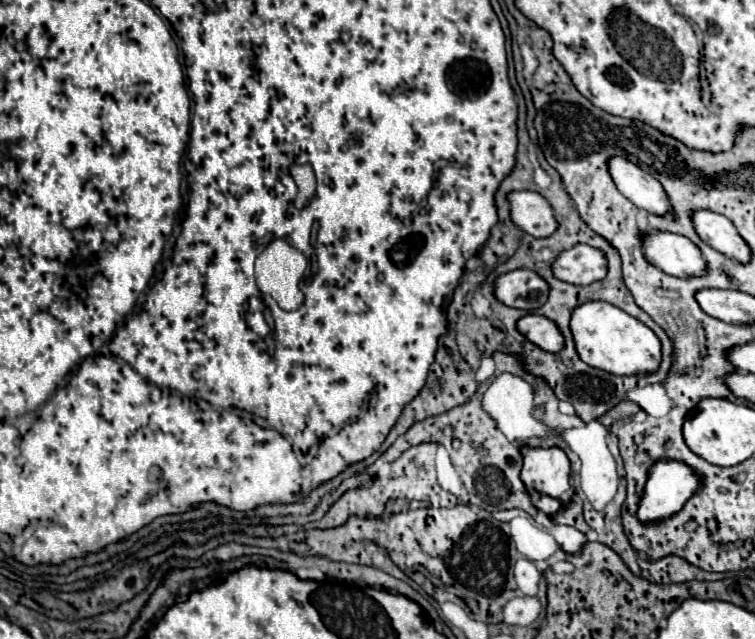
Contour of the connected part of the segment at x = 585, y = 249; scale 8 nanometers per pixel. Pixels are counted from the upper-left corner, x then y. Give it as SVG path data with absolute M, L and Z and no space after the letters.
M576 244L558 254L552 272L562 282L584 286L606 276L606 260L600 250L588 244Z

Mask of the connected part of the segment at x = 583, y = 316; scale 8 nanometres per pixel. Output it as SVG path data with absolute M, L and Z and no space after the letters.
M596 300L584 302L584 306L576 306L576 310L572 310L570 330L580 360L598 370L616 376L630 376L650 374L660 364L660 340L656 338L656 334L640 320L632 318L630 314L608 302Z

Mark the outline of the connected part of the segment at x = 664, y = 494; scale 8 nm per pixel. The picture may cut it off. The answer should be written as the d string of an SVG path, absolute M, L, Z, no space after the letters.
M668 458L668 460L658 460L650 466L648 470L648 480L644 486L644 492L638 500L638 510L636 510L636 518L640 518L642 524L652 524L652 522L664 522L668 518L672 518L672 514L678 514L686 502L700 492L700 486L704 484L704 476L696 474L696 470L692 470L692 466L688 466L682 460L676 458Z

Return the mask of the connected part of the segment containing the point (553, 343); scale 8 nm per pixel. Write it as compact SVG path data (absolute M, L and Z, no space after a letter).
M526 314L516 322L516 328L522 336L546 352L558 352L564 346L564 338L558 332L556 324L544 316Z

